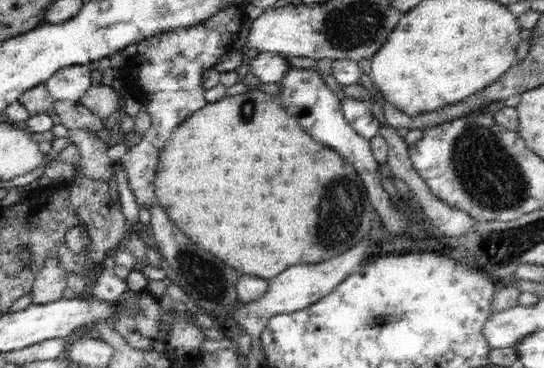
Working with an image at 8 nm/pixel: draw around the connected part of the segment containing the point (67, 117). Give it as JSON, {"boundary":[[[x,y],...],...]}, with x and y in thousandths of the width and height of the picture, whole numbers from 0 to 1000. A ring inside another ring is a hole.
{"boundary":[[[99,272],[94,293],[112,321],[112,334],[125,353],[158,348],[175,359],[193,348],[191,323],[175,313],[165,296],[151,288],[145,277],[129,280],[118,272]]]}

